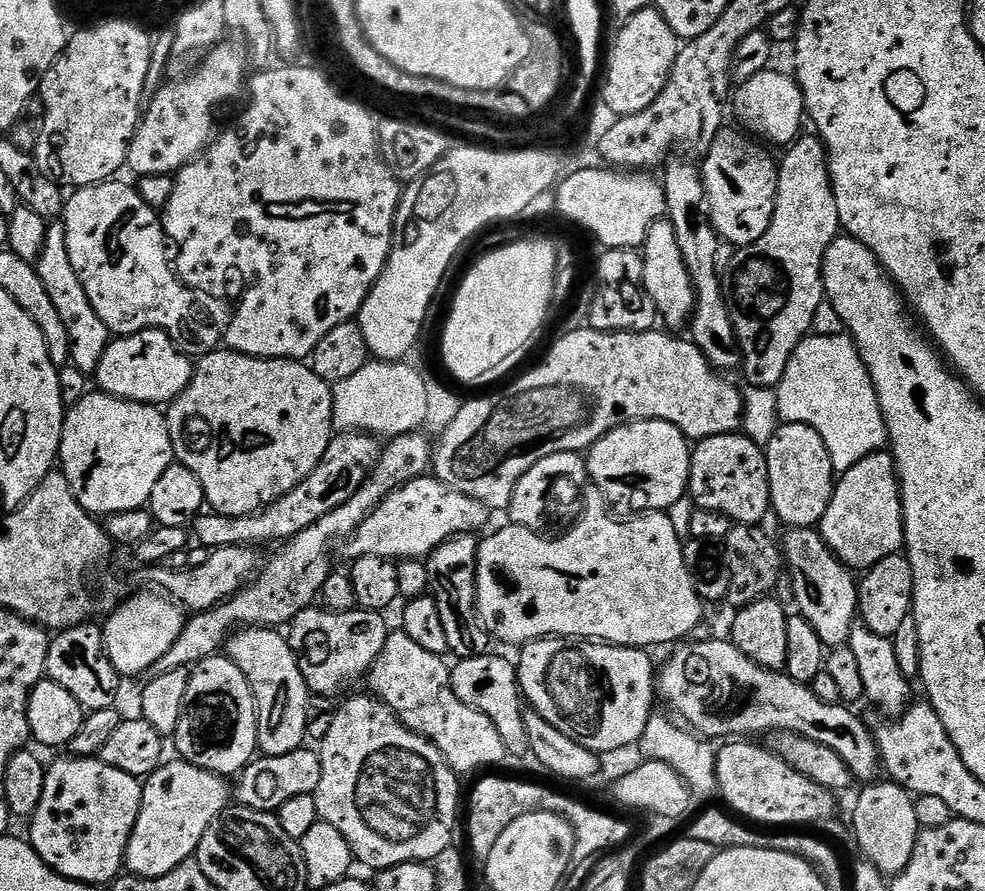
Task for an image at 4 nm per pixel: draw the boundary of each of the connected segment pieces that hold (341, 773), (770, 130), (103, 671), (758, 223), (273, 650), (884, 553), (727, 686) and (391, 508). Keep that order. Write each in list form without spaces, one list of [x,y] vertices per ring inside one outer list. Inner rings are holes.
[[[363,694],[364,696],[352,696],[345,704],[341,703],[334,714],[334,722],[330,726],[330,731],[326,733],[326,738],[319,741],[318,751],[320,753],[320,761],[322,762],[322,782],[318,782],[318,790],[315,792],[316,805],[318,806],[318,814],[323,823],[334,826],[334,830],[338,830],[338,834],[342,834],[342,838],[346,838],[346,842],[350,846],[353,857],[357,861],[360,860],[368,868],[376,868],[375,870],[383,870],[393,868],[399,864],[414,864],[417,862],[431,862],[435,860],[438,854],[442,854],[442,850],[453,847],[452,831],[456,828],[456,811],[461,811],[462,796],[460,800],[460,784],[457,773],[442,758],[440,751],[432,745],[429,740],[422,738],[418,734],[414,734],[406,725],[386,707],[386,705],[377,700],[371,694]]]
[[[769,70],[754,74],[754,78],[743,81],[735,89],[734,104],[735,100],[736,116],[745,124],[743,127],[753,137],[759,138],[761,141],[769,140],[769,142],[764,141],[769,145],[781,144],[781,146],[787,146],[791,144],[801,135],[802,129],[800,127],[806,124],[804,91],[801,90],[799,84],[789,73],[787,76],[784,72]]]
[[[85,622],[72,628],[57,631],[51,637],[48,646],[47,679],[53,680],[62,690],[70,690],[74,698],[88,712],[97,712],[113,707],[117,703],[122,677],[116,671],[114,662],[110,662],[104,645],[104,630],[99,623]]]
[[[728,126],[717,134],[710,150],[702,158],[702,175],[708,199],[708,217],[712,219],[714,230],[723,243],[745,248],[747,244],[758,242],[770,226],[776,209],[780,173],[777,161],[772,161],[767,152],[769,149],[757,143],[751,135],[740,132]]]
[[[244,626],[232,632],[226,655],[242,670],[256,699],[259,751],[265,756],[277,756],[301,747],[306,740],[306,706],[310,693],[287,639],[275,627]]]
[[[881,450],[862,458],[858,466],[846,470],[835,481],[830,498],[830,506],[826,506],[826,514],[821,518],[818,531],[828,544],[828,549],[849,570],[867,570],[873,568],[882,558],[897,555],[904,547],[904,511],[900,501],[900,479],[896,476],[896,464],[892,460],[891,451]]]
[[[727,639],[724,640],[700,640],[697,644],[688,644],[692,642],[684,642],[675,649],[676,653],[669,658],[664,664],[664,669],[659,669],[658,672],[658,696],[659,699],[664,699],[674,711],[677,712],[675,715],[679,717],[681,721],[693,733],[699,734],[704,738],[713,738],[712,736],[728,736],[724,738],[756,738],[759,732],[772,732],[772,733],[788,733],[794,736],[804,736],[810,742],[818,742],[819,744],[825,744],[830,750],[834,750],[834,754],[838,754],[838,758],[842,758],[842,762],[846,764],[849,772],[852,773],[853,777],[860,782],[872,782],[877,779],[876,771],[881,771],[882,765],[880,763],[880,752],[876,749],[876,740],[874,737],[873,729],[867,728],[854,713],[851,712],[851,707],[845,706],[843,703],[839,704],[827,704],[822,702],[822,698],[818,698],[813,692],[811,687],[807,684],[800,684],[798,681],[794,681],[784,672],[772,672],[768,668],[758,666],[750,658],[746,658],[746,654],[742,654],[742,650],[738,650],[736,645],[729,642]]]
[[[425,474],[396,488],[369,513],[346,540],[344,552],[349,561],[363,556],[377,556],[393,562],[426,558],[450,538],[479,533],[479,528],[487,526],[488,515],[490,509],[481,500],[446,486],[435,475]]]

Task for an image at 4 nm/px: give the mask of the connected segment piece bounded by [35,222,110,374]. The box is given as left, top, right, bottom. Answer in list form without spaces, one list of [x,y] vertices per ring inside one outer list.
[[[49,223],[46,246],[35,265],[42,283],[46,285],[46,291],[50,293],[50,299],[62,318],[62,323],[66,325],[66,334],[70,337],[71,367],[94,374],[102,362],[102,354],[106,354],[108,349],[110,333],[106,322],[102,322],[94,306],[90,306],[90,298],[86,295],[82,282],[78,282],[78,274],[74,274],[74,265],[70,262],[70,250],[66,250],[66,230],[63,223]]]

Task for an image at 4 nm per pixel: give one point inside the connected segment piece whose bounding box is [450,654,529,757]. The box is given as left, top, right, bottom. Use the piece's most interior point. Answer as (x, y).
(490, 684)

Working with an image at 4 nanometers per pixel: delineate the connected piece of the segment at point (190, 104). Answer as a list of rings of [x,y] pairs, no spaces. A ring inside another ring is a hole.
[[[221,42],[200,62],[185,80],[177,84],[162,83],[155,96],[147,101],[128,147],[126,168],[133,172],[133,177],[150,174],[172,176],[200,157],[214,139],[212,107],[223,100],[234,99],[243,88],[245,91],[249,72],[244,65],[244,52],[238,45]]]

